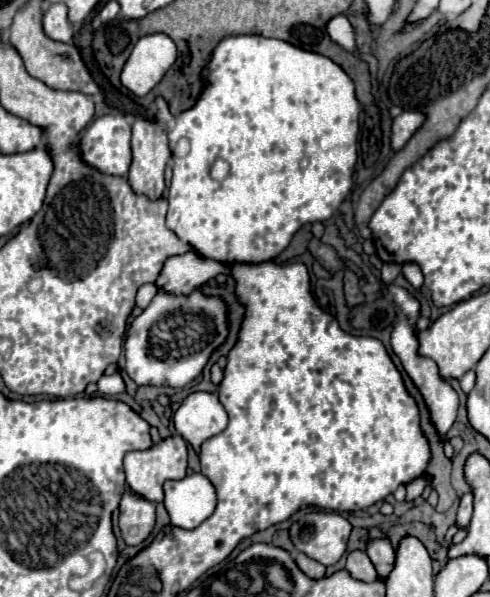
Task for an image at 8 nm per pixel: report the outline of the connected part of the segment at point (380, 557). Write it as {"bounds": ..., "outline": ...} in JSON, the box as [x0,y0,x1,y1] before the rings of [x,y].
{"bounds":[366,537,394,581],"outline":[[[386,537],[382,539],[370,539],[366,543],[366,553],[370,555],[376,571],[378,571],[378,579],[384,581],[384,577],[390,573],[392,569],[392,557],[394,557],[394,547],[390,545],[390,541]]]}

